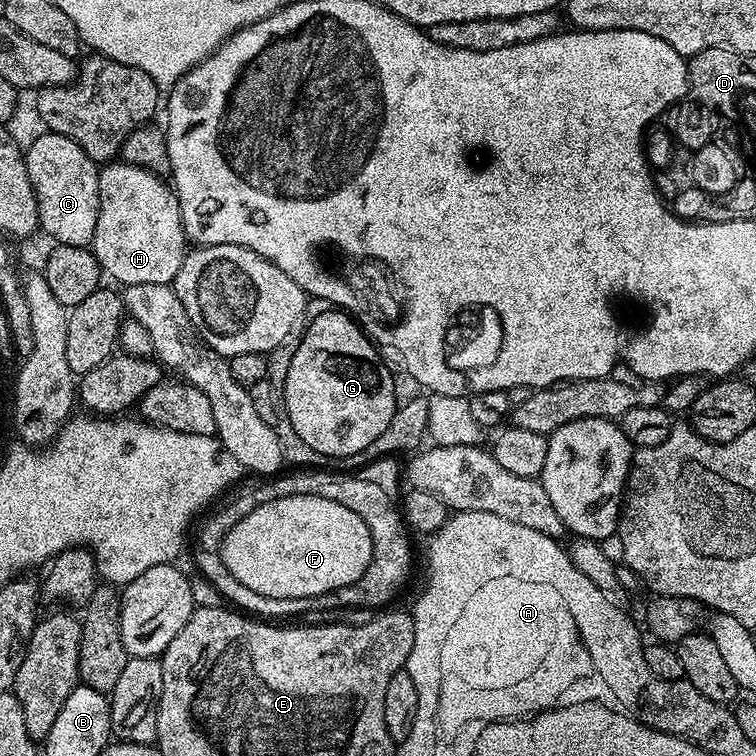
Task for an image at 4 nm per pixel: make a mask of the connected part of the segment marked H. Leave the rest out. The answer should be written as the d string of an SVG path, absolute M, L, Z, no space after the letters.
M109 162L99 169L99 173L100 209L90 247L100 264L101 273L105 277L113 276L117 280L115 283L120 286L136 283L171 285L186 255L182 214L171 183L165 182L153 172L123 162Z

